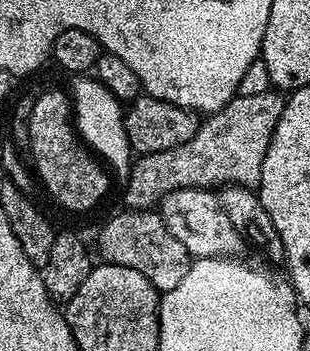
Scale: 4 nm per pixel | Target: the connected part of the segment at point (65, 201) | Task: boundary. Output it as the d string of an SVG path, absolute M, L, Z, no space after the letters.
M51 89L34 100L32 115L29 116L33 166L39 172L44 187L55 196L57 204L75 213L83 213L106 195L108 170L92 156L88 146L81 140L73 120L72 100L64 90L62 93L59 89Z

